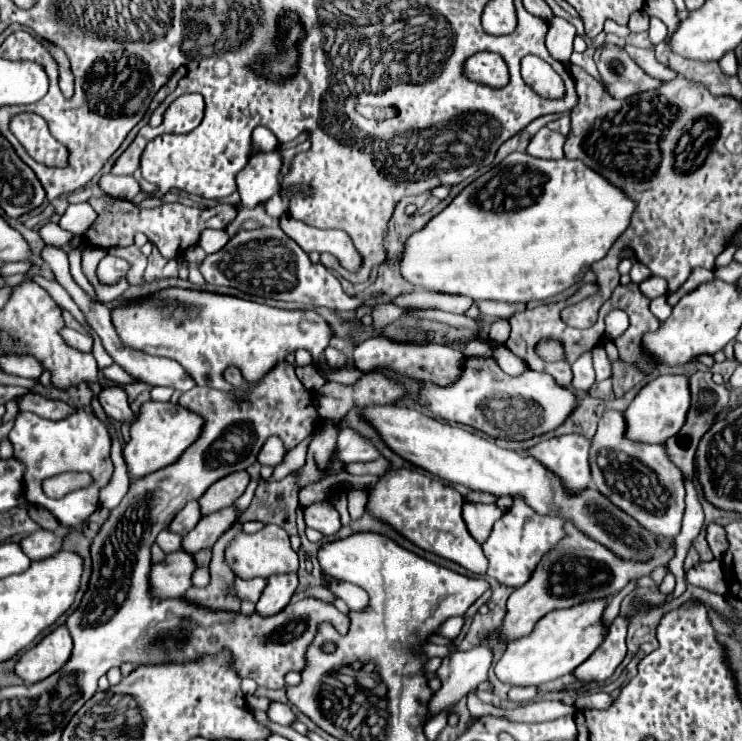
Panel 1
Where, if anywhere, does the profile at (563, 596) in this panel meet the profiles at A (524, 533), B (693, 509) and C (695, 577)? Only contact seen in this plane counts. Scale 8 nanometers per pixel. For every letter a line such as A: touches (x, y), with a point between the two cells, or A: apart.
A: touches (543, 556)
B: touches (674, 553)
C: apart

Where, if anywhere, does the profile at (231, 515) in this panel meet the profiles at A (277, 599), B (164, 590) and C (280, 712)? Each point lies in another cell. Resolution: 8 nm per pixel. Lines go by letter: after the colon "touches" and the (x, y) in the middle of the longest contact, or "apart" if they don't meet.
A: apart
B: touches (188, 551)
C: apart

